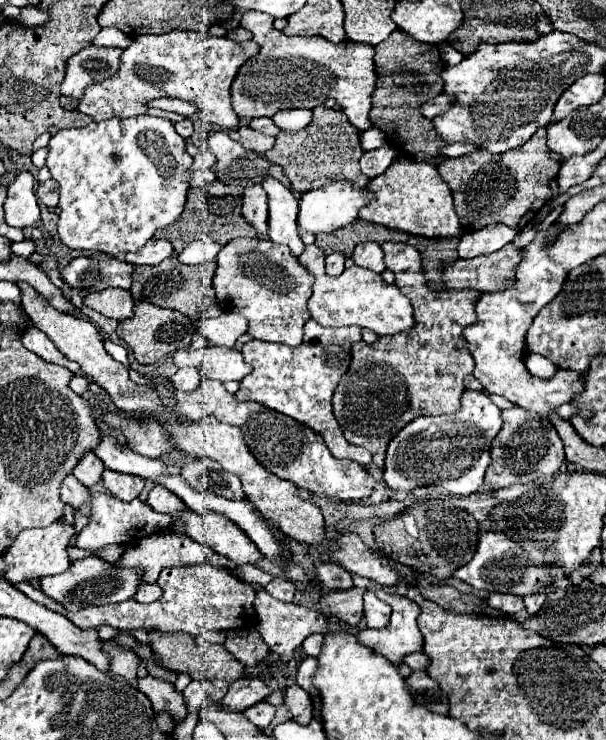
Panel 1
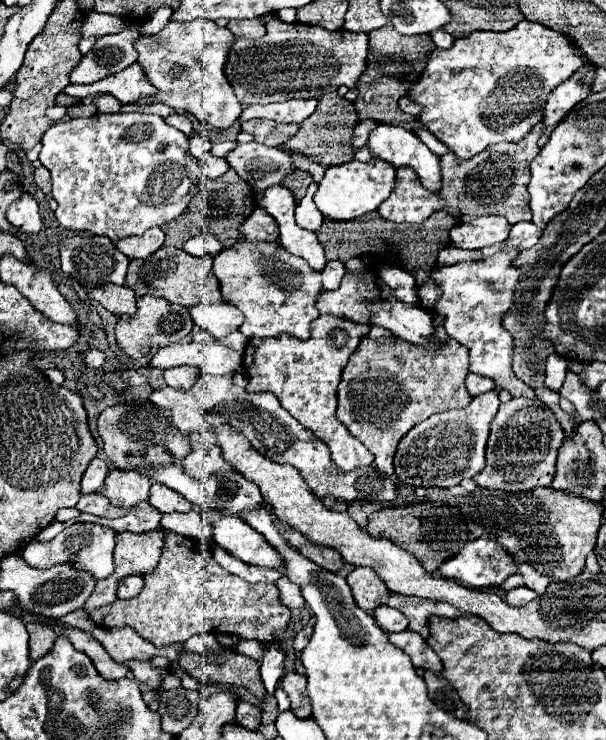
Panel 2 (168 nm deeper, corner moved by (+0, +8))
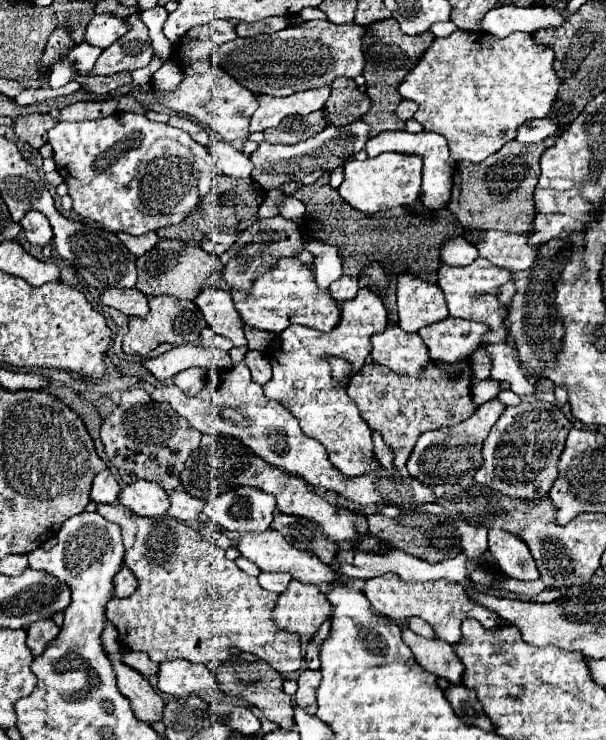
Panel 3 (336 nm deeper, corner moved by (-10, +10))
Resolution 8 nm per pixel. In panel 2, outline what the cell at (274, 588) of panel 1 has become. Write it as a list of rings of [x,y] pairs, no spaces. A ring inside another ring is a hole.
[[[280,576],[280,580],[276,582],[276,586],[280,590],[282,604],[288,606],[290,610],[298,610],[298,608],[302,608],[306,604],[304,598],[302,598],[302,594],[300,594],[300,588],[296,584],[292,584],[286,576]]]

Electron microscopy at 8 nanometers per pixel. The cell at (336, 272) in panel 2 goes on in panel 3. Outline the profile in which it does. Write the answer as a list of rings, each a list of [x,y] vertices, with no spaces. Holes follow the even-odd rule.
[[[342,276],[338,282],[334,282],[330,286],[330,294],[334,296],[334,300],[340,304],[340,302],[346,302],[350,298],[354,298],[358,292],[358,282],[354,278],[348,278],[348,276]]]

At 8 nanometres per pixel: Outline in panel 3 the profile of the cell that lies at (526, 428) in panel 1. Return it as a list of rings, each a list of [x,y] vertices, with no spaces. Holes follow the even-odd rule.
[[[524,400],[514,408],[506,408],[482,446],[482,466],[478,468],[474,482],[516,500],[538,502],[558,478],[556,466],[570,428],[572,422],[556,404]]]

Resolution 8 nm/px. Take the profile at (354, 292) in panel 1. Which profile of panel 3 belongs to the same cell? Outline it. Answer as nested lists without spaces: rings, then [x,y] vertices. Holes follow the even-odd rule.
[[[450,316],[444,322],[436,322],[418,330],[418,334],[428,346],[432,360],[456,364],[460,360],[468,360],[480,348],[486,330],[488,326],[482,322]]]

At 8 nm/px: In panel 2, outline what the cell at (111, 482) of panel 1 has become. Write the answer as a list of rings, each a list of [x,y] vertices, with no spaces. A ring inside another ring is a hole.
[[[112,468],[104,480],[102,494],[114,506],[132,508],[138,502],[148,498],[150,486],[152,486],[152,480],[140,472],[124,472],[124,470]]]

